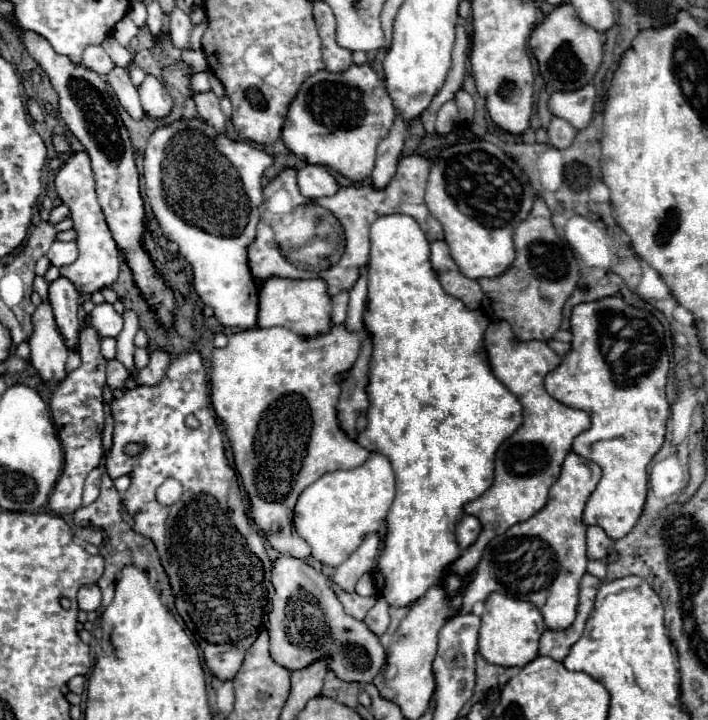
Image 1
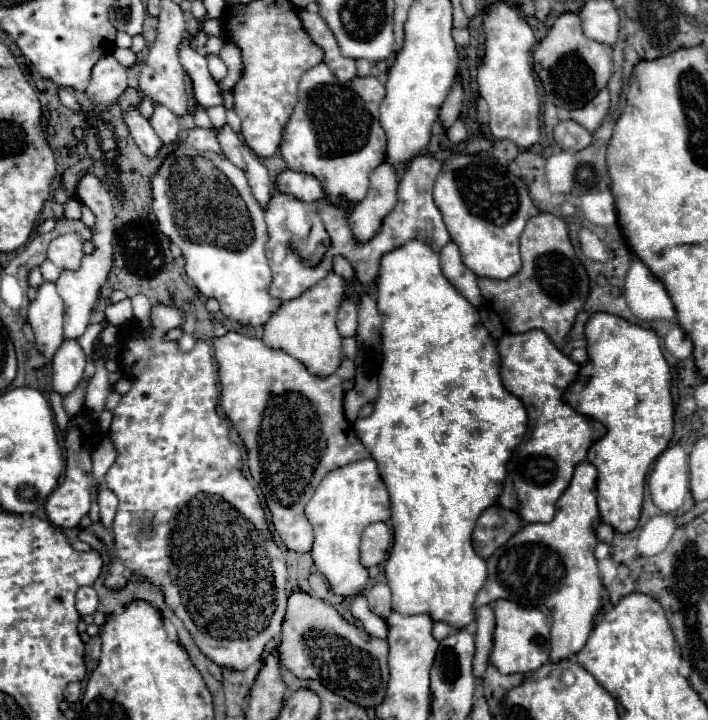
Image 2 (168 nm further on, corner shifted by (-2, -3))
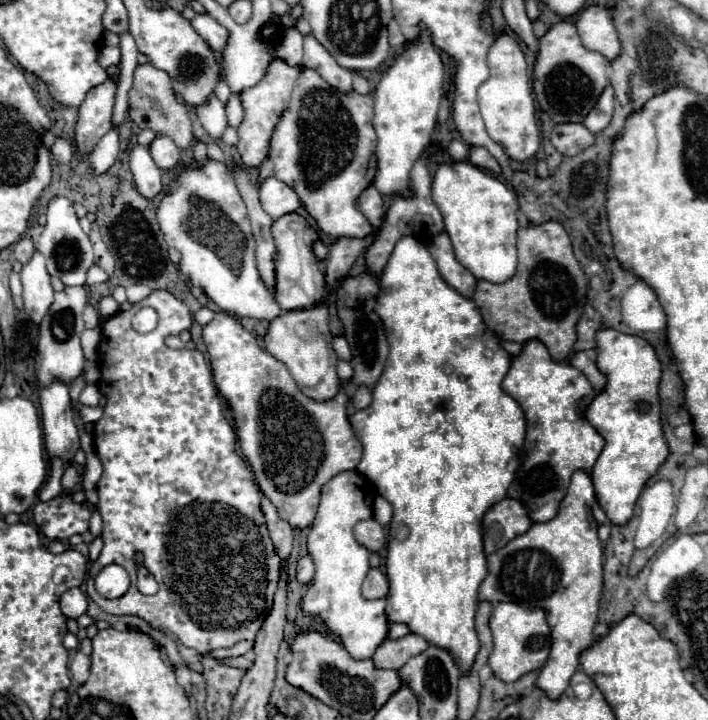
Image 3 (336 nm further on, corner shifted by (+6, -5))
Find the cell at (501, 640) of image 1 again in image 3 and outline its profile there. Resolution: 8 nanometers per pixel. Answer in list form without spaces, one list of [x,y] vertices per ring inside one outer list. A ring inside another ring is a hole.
[[[499,602],[491,614],[493,650],[489,654],[489,666],[493,674],[503,682],[515,682],[523,674],[539,670],[551,652],[551,628],[541,608],[523,608],[515,602]]]

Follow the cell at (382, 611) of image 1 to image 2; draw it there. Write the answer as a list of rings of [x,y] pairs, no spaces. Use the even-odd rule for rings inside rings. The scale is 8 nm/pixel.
[[[375,584],[367,594],[367,600],[373,614],[381,618],[387,618],[391,614],[391,590],[387,588],[387,584]]]

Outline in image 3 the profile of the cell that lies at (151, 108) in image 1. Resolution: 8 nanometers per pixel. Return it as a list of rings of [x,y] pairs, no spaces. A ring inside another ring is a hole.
[[[157,136],[149,152],[161,170],[175,170],[179,166],[179,148],[175,146],[175,142],[171,142],[171,138]]]

